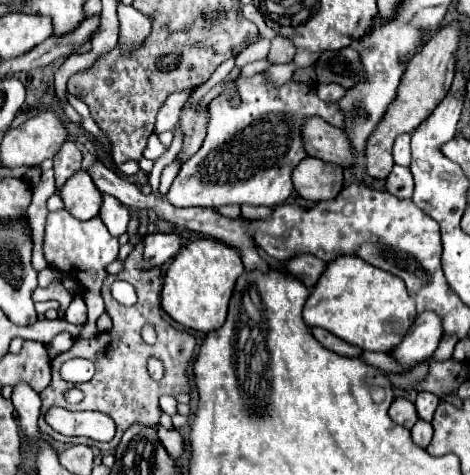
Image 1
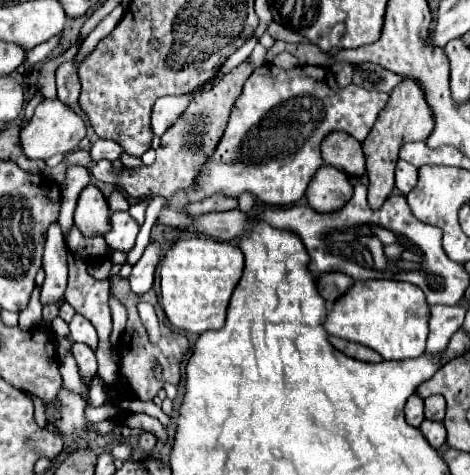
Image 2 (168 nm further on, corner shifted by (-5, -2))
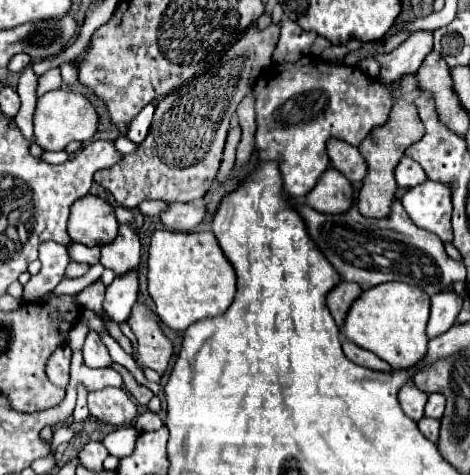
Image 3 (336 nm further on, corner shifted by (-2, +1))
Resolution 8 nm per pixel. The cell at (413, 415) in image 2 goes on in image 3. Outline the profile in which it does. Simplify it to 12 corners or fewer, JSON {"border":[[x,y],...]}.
{"border":[[406,381],[398,391],[402,411],[420,421],[426,393]]}

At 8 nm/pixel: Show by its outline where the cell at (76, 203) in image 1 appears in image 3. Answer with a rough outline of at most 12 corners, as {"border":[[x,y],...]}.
{"border":[[96,195],[70,209],[74,243],[102,247],[118,235],[110,203]]}

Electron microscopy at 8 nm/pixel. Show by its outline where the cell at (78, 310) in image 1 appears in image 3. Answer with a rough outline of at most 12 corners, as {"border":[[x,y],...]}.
{"border":[[96,331],[88,333],[82,351],[88,367],[112,365]]}

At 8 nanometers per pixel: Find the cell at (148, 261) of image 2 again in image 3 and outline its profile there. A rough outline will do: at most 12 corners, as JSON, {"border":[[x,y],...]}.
{"border":[[138,271],[106,289],[102,321],[126,323],[138,299]]}

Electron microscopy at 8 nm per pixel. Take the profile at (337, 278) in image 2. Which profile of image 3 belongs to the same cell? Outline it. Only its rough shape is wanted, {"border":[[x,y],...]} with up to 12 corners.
{"border":[[342,281],[328,293],[338,329],[346,311],[362,293],[360,285]]}

